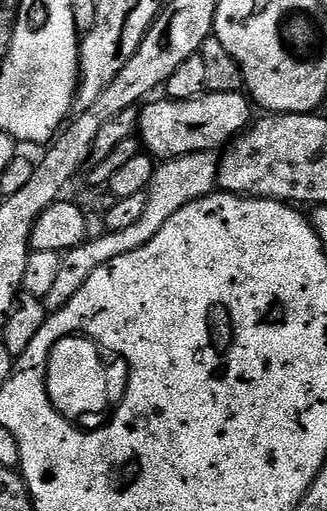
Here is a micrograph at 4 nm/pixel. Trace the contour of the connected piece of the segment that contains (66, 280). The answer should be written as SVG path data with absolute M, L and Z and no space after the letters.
M197 152L196 154L184 154L171 160L163 160L157 165L152 174L152 182L146 192L146 209L140 217L140 222L136 226L128 226L128 230L106 231L106 219L101 214L89 213L86 217L88 238L85 243L76 245L70 251L61 253L59 270L57 271L56 282L53 283L52 290L44 298L44 303L50 312L58 312L76 295L76 290L92 278L92 273L100 270L112 258L120 258L120 254L128 254L132 250L140 250L156 234L160 234L160 226L176 214L184 206L196 202L200 198L210 195L218 188L218 162L219 157L213 152Z

